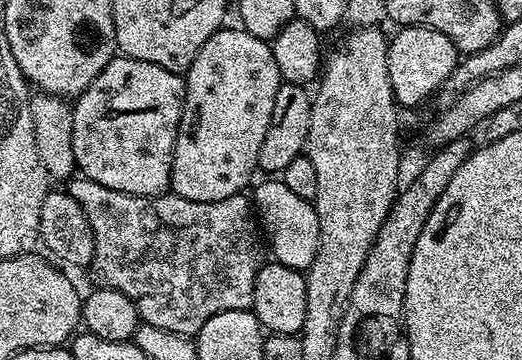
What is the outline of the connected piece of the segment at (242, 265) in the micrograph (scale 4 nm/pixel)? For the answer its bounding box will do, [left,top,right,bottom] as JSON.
[67,175,263,339]

